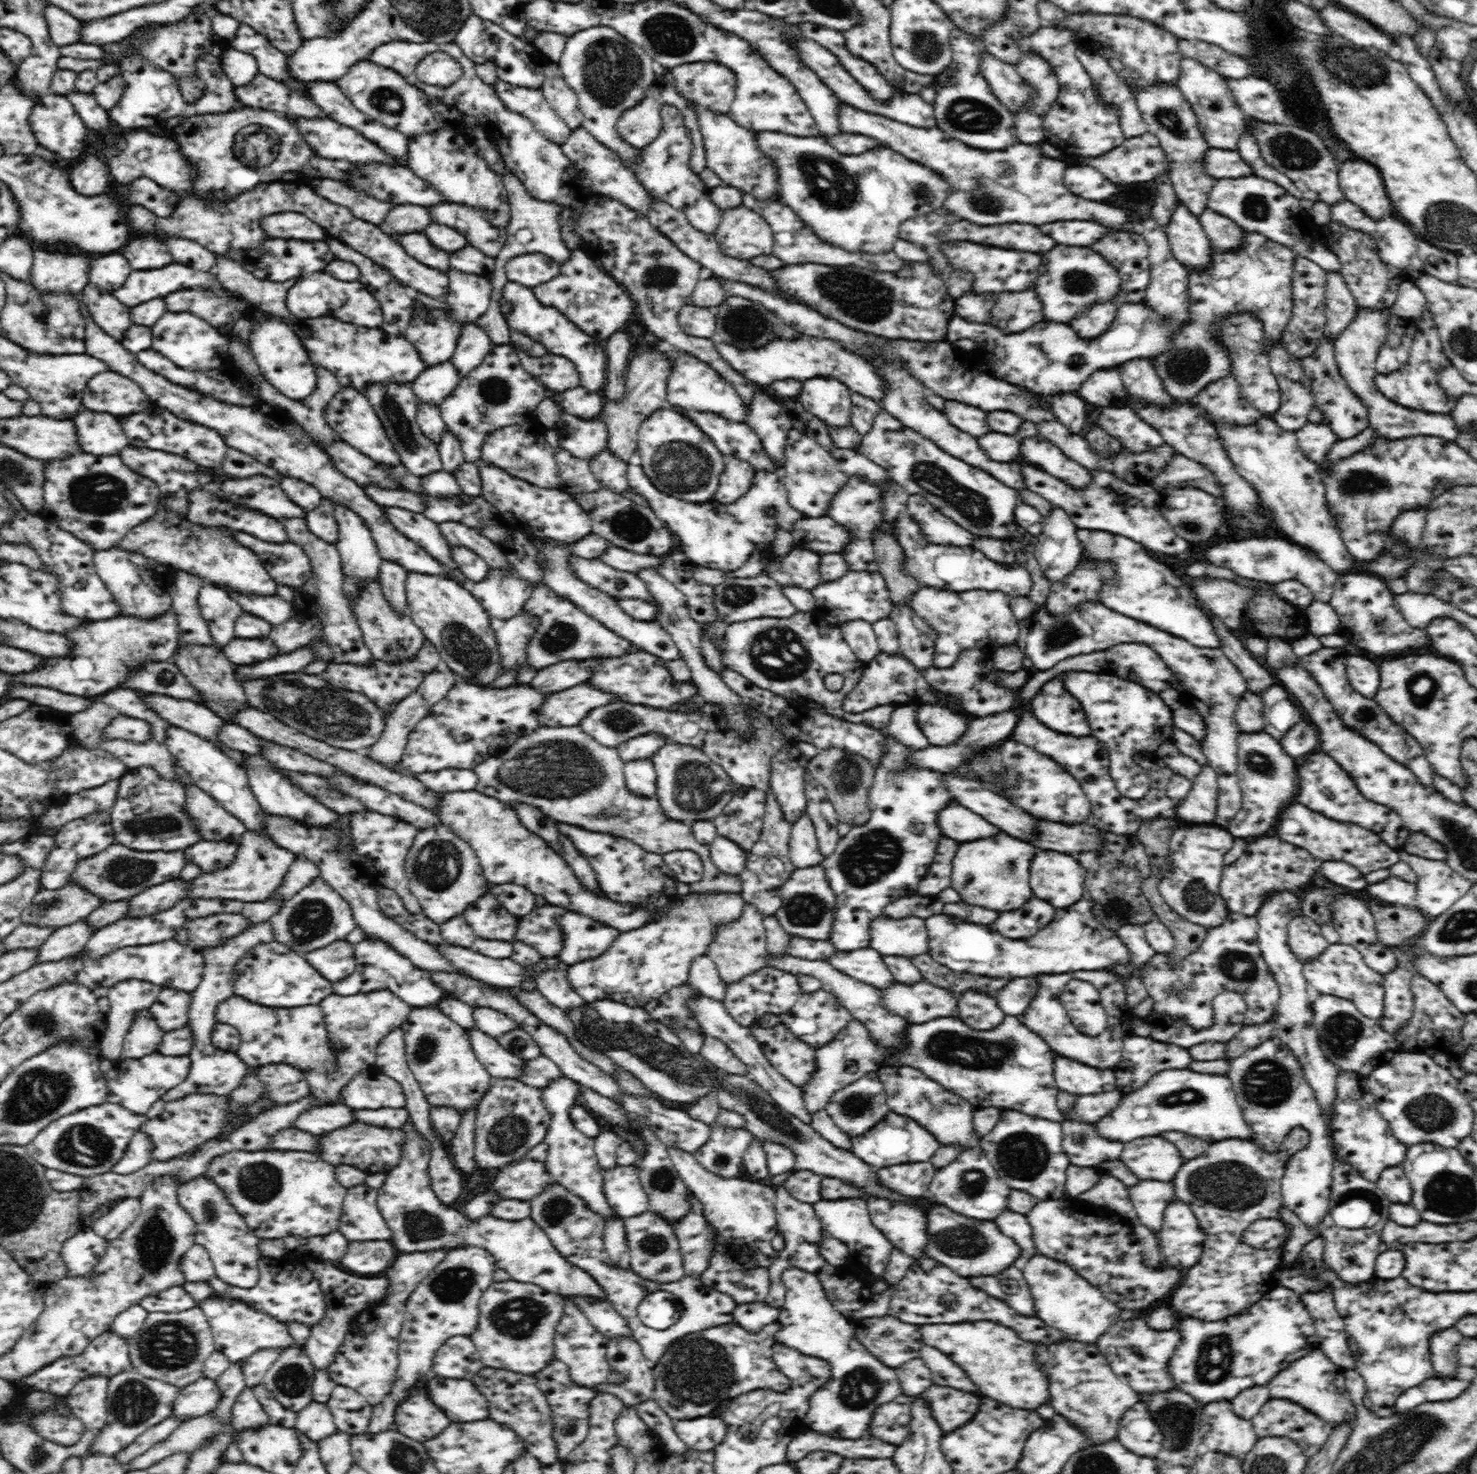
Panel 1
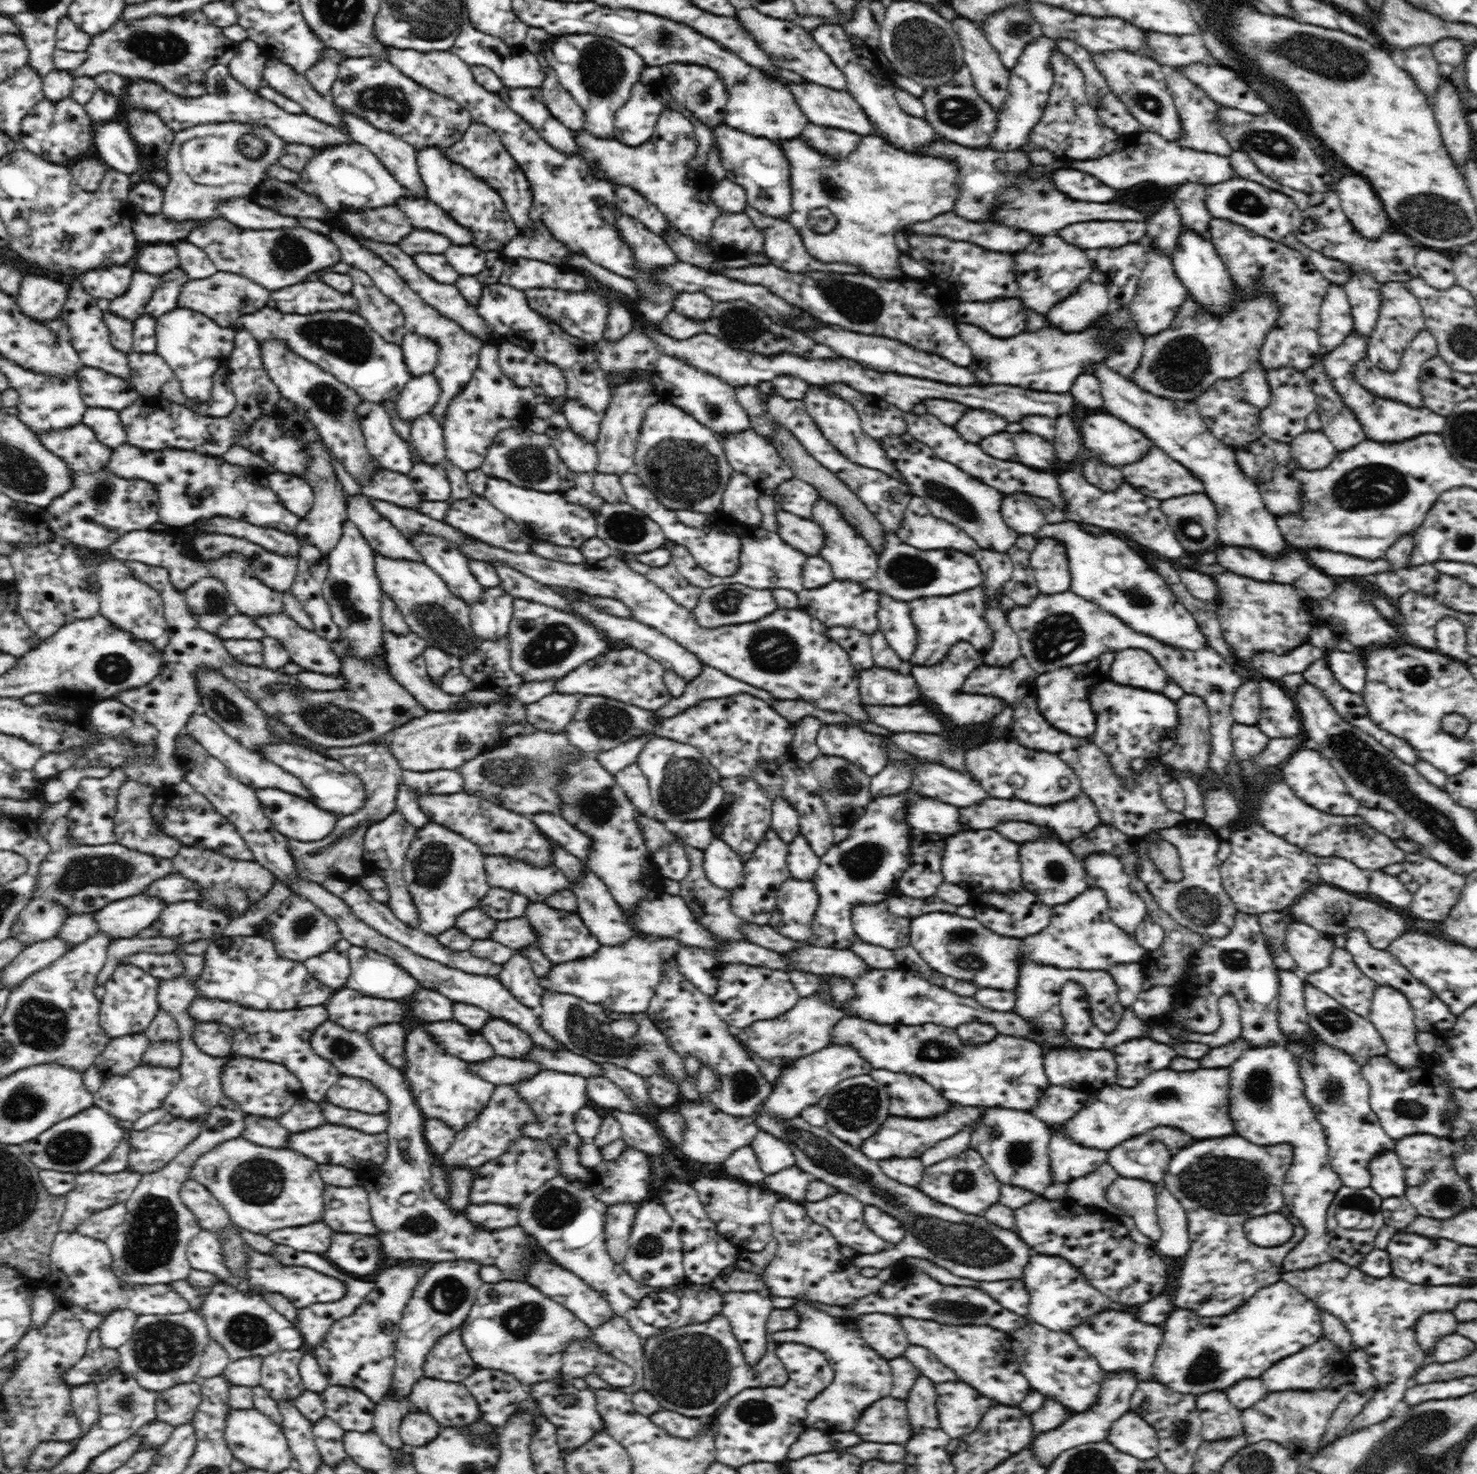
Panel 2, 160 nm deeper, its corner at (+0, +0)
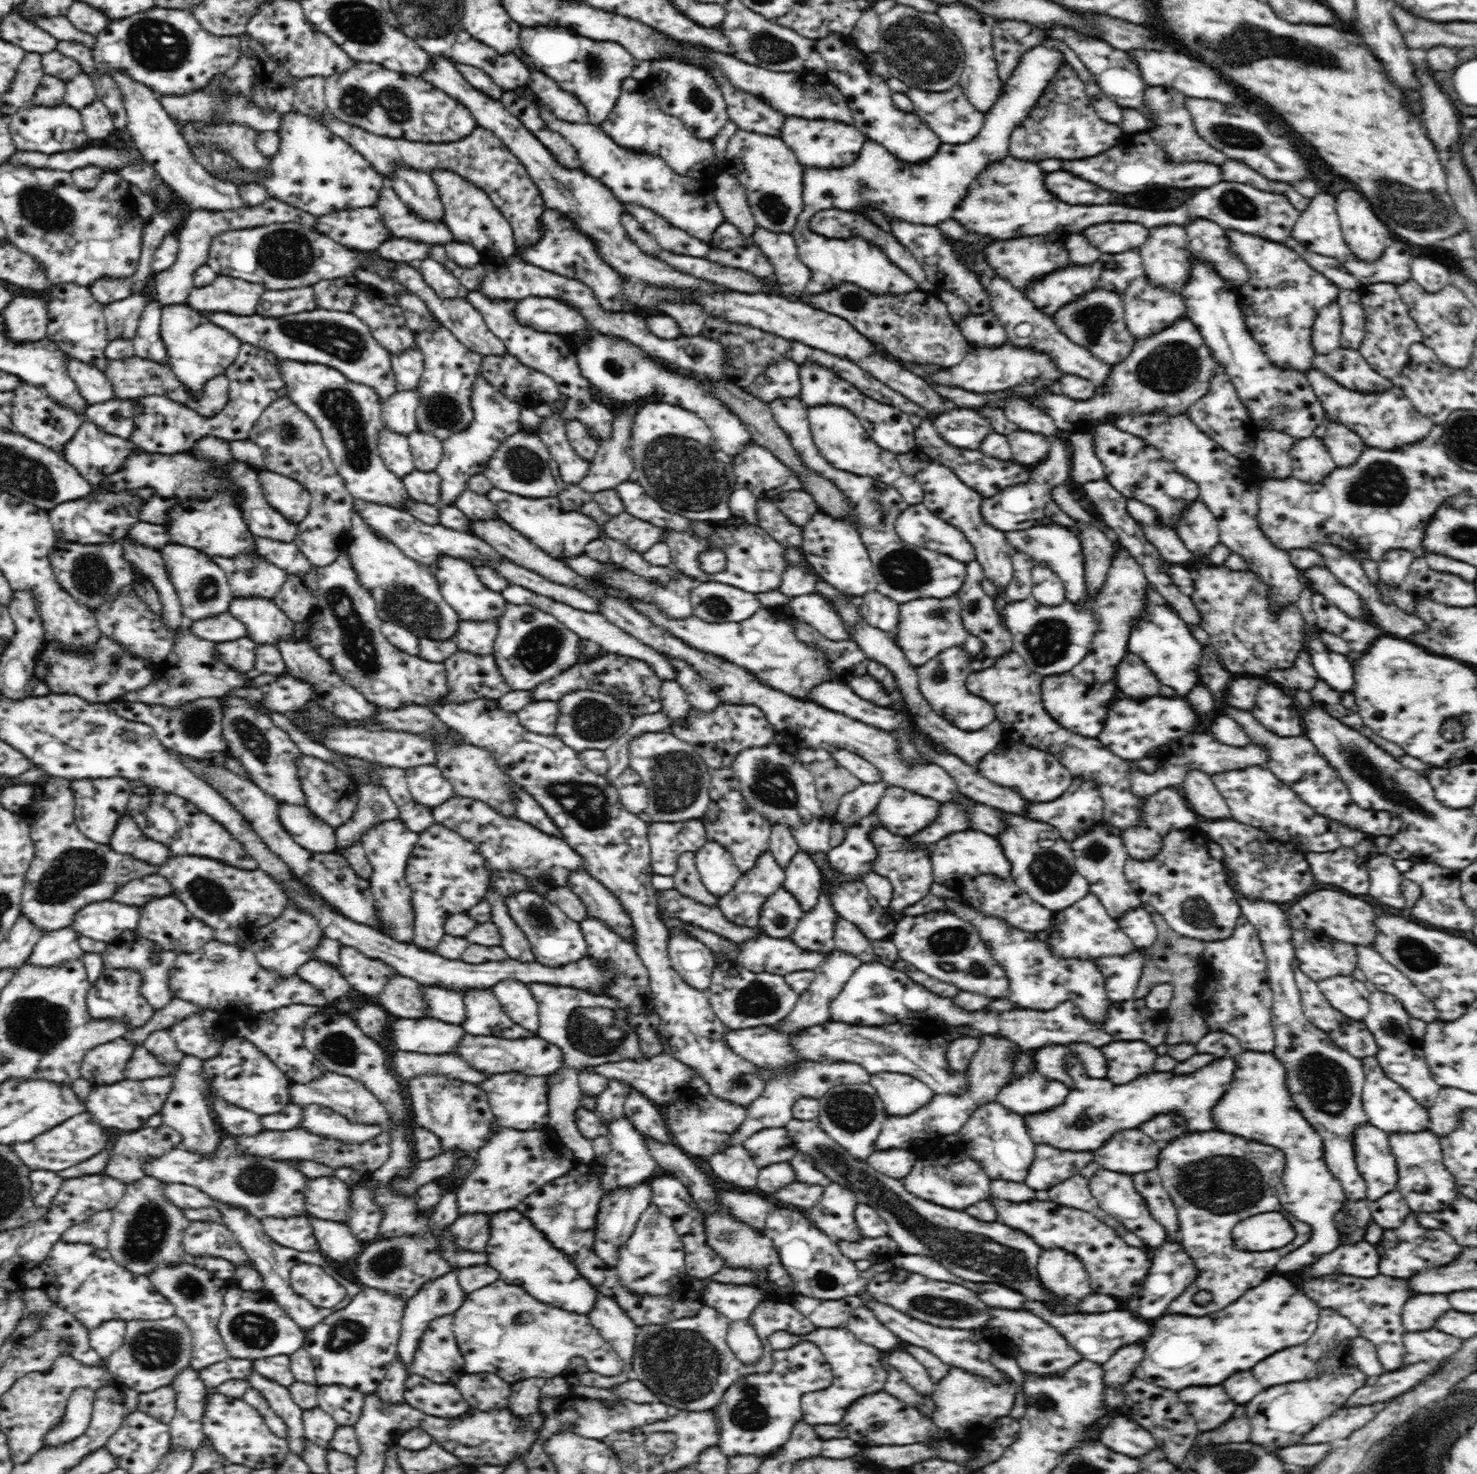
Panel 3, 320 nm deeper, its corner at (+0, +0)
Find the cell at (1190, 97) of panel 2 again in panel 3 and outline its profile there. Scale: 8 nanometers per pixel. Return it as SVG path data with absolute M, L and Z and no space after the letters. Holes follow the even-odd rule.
M1164 85L1146 87L1141 108L1150 123L1145 132L1160 145L1161 150L1168 155L1172 163L1210 162L1210 164L1224 164L1226 156L1222 156L1222 152L1208 146L1198 136L1190 113L1186 110L1185 98L1185 94L1178 92L1174 87L1170 88Z

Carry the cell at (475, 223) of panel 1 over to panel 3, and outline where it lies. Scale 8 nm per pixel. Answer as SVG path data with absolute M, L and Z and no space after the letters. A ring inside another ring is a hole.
M389 185L380 192L374 207L392 238L408 238L430 246L454 242L454 235L444 222L432 223L412 213Z

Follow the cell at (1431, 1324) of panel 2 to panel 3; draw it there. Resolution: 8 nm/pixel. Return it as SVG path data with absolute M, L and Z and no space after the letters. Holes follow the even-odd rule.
M1420 1294L1411 1296L1402 1305L1401 1321L1406 1331L1420 1332L1434 1329L1435 1320L1452 1309L1444 1294Z

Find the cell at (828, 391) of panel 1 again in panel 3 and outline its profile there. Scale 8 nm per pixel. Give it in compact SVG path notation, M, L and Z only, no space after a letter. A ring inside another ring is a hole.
M833 404L810 406L807 417L816 449L834 468L858 476L871 476L896 488L909 506L923 502L924 489L922 485L902 470L896 453L881 448L874 440L870 439L868 431L861 425L858 417L854 416L847 408Z

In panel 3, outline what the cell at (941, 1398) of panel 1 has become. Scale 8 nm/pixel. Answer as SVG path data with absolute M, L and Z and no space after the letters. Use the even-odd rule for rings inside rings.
M950 1368L948 1376L941 1378L934 1388L932 1398L936 1402L936 1412L934 1412L932 1420L938 1428L942 1428L944 1436L948 1440L956 1442L962 1436L975 1434L974 1426L990 1424L1000 1416L1008 1416L1014 1407L1016 1392L1018 1392L1016 1382L1002 1382L998 1386L992 1380L982 1378L982 1376L974 1376L962 1368Z

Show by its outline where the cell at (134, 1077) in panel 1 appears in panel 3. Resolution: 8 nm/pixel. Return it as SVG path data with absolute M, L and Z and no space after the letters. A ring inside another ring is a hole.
M172 1075L146 1080L121 1080L103 1088L93 1086L85 1098L85 1111L88 1111L100 1127L131 1133L145 1126L145 1121L152 1114L159 1114L173 1087Z

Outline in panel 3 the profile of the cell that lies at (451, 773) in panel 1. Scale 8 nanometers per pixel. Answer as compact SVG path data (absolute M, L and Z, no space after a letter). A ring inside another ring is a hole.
M435 764L406 769L405 774L414 800L430 809L455 797L454 787L446 781Z

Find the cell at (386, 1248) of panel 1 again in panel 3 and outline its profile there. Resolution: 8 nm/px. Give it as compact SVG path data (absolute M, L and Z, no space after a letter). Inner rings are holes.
M310 1213L305 1216L311 1224L314 1236L317 1238L319 1251L325 1257L330 1256L338 1262L354 1262L364 1248L366 1242L358 1240L351 1230L336 1221L322 1220Z

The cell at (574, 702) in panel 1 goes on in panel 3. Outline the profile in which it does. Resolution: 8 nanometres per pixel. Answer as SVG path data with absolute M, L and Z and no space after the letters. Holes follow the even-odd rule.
M556 701L532 702L517 714L524 729L548 736L555 734L560 709Z

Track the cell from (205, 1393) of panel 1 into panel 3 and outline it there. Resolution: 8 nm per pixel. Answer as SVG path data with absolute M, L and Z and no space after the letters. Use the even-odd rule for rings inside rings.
M171 1385L152 1392L140 1393L138 1411L149 1414L152 1418L169 1424L176 1410L176 1391Z

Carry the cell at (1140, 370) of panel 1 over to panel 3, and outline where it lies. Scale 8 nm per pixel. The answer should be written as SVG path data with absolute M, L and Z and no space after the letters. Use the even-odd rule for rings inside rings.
M1096 287L1079 299L1064 304L1058 314L1051 317L1057 326L1074 344L1086 348L1106 364L1121 363L1137 341L1127 329L1122 295Z

